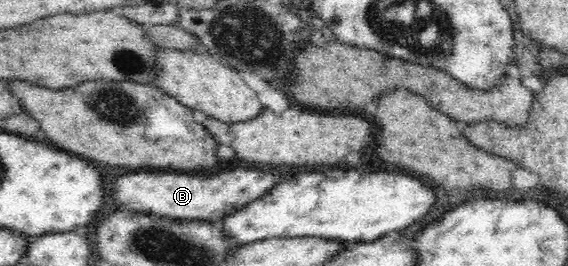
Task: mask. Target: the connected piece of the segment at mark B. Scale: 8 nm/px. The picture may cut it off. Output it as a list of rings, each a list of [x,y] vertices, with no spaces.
[[[231,170],[217,176],[177,176],[177,174],[129,174],[119,176],[111,184],[111,198],[117,208],[133,208],[137,212],[149,212],[172,219],[209,220],[217,212],[233,212],[243,209],[251,201],[275,186],[279,174],[259,170]]]

